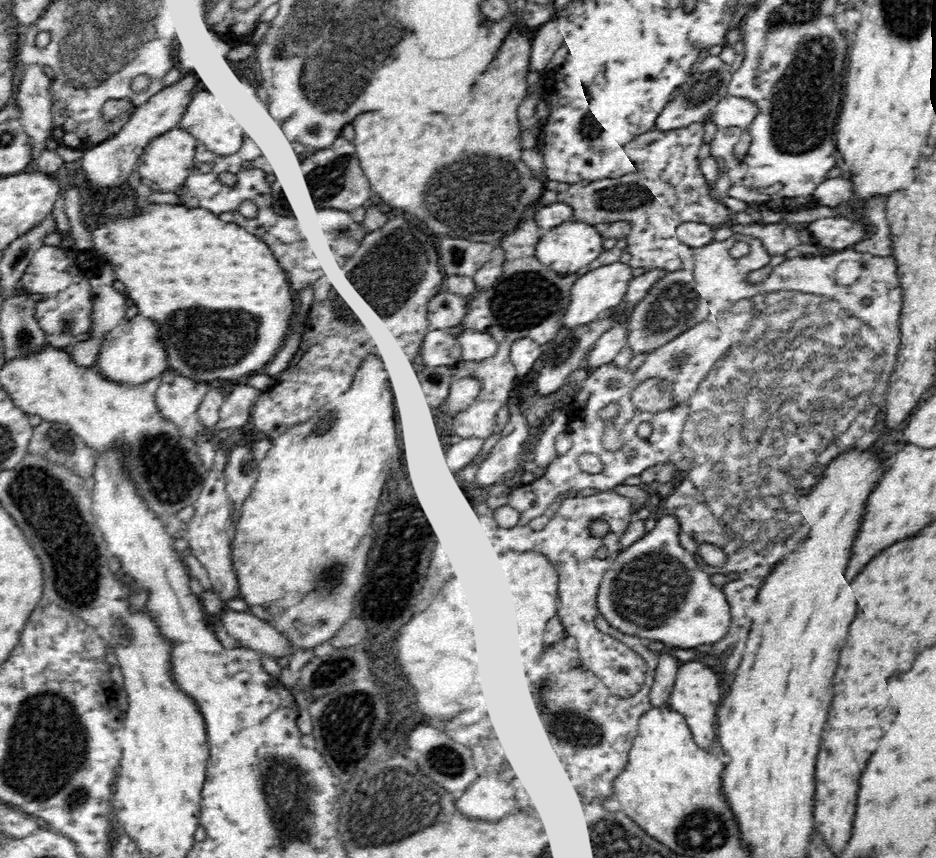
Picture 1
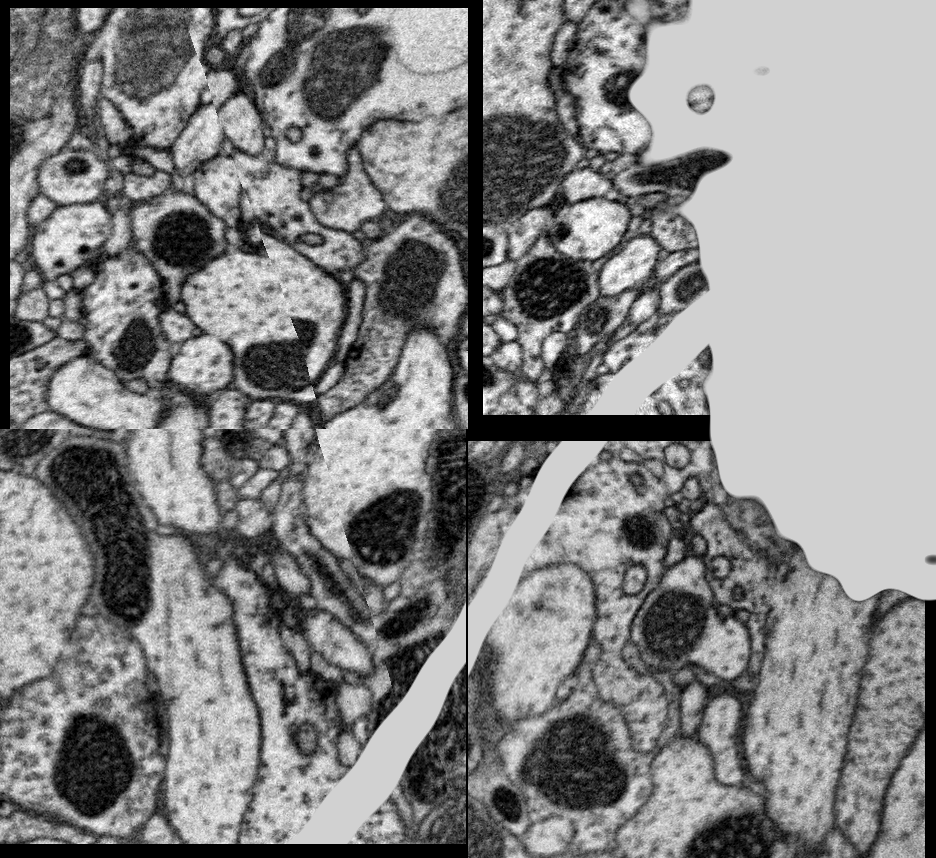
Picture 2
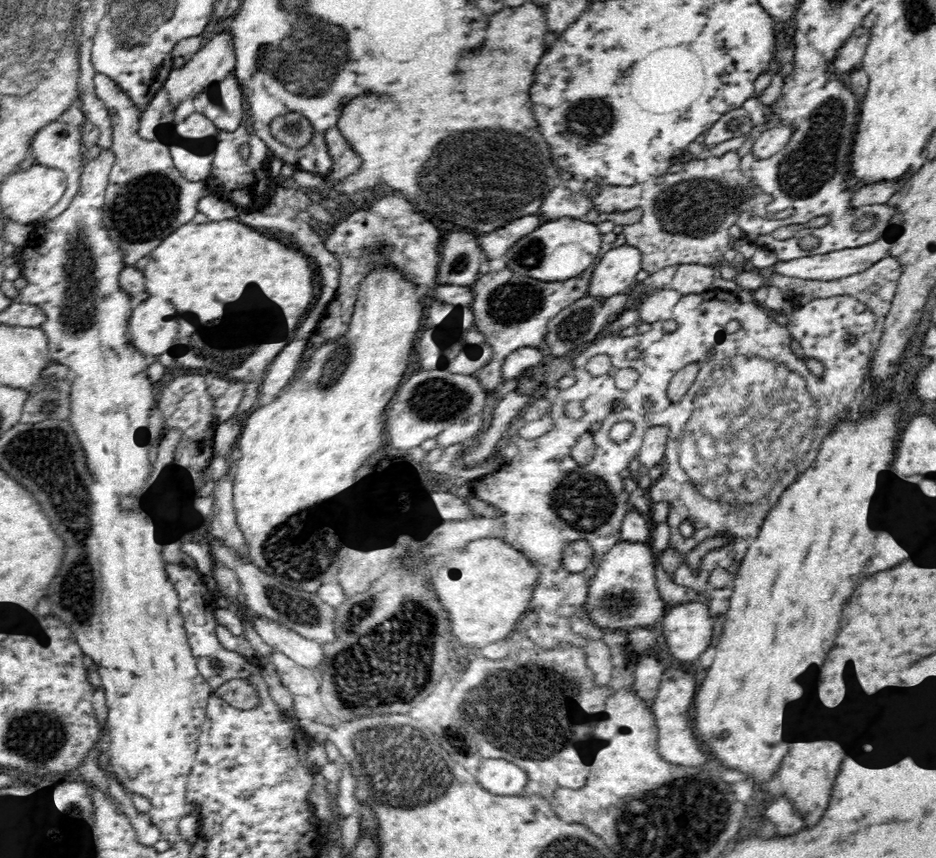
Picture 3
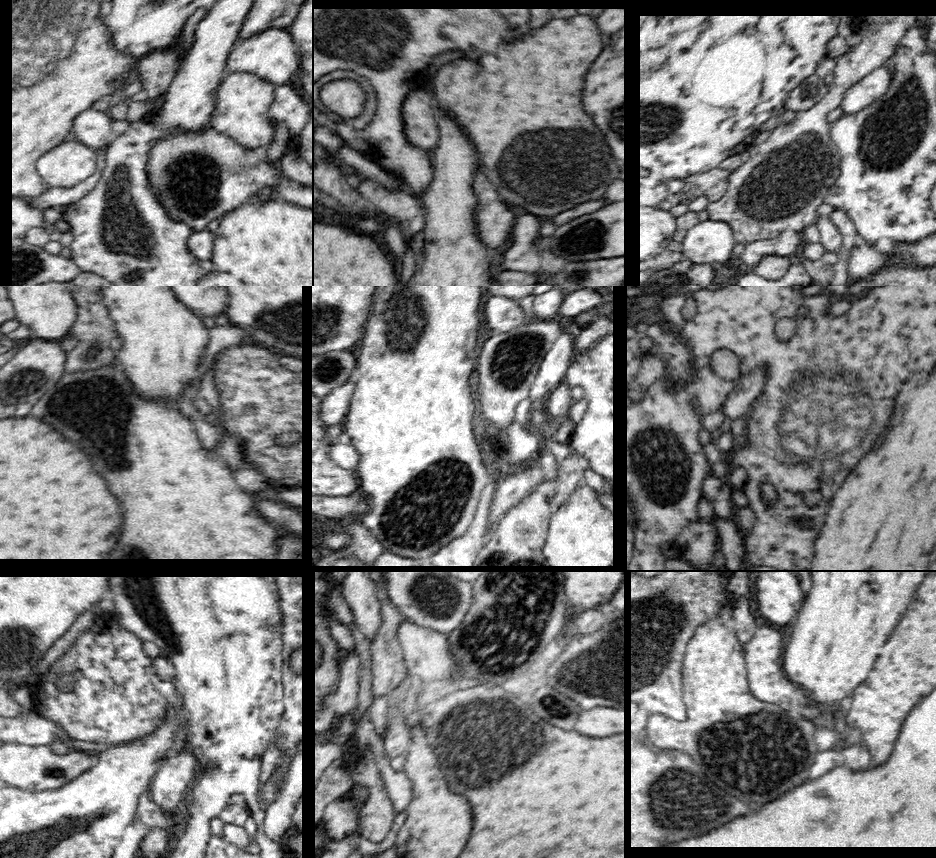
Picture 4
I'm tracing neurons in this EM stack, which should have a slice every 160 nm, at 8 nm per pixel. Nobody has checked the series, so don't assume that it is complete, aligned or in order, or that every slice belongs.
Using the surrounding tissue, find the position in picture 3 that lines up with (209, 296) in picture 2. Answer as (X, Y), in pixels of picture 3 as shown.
(156, 266)

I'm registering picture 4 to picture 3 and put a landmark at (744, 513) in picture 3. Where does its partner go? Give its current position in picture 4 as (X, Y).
(814, 498)

